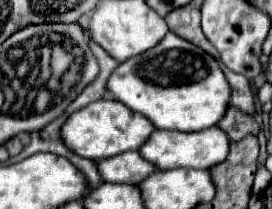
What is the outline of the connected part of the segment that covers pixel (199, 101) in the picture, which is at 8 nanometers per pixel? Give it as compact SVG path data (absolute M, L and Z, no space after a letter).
M169 32L157 48L119 64L107 90L133 112L153 120L157 128L197 132L217 126L229 108L231 88L219 62L185 38Z

